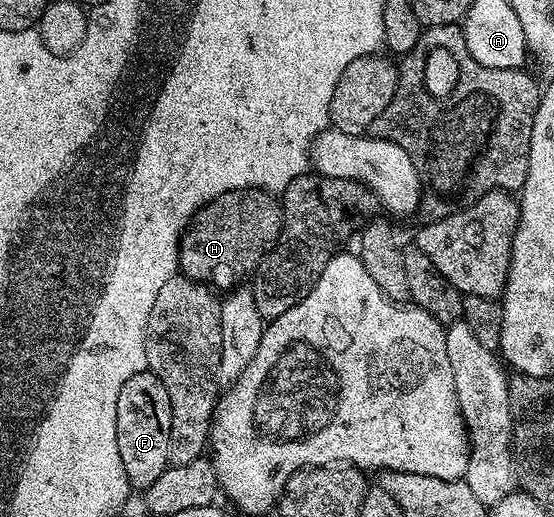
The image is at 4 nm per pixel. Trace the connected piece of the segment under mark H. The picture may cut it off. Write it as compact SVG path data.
M261 187L225 191L220 197L201 207L190 220L189 227L183 231L182 241L178 244L178 271L187 279L204 283L211 289L222 293L229 292L245 284L255 274L259 261L278 242L278 234L281 231L282 205L271 192Z

